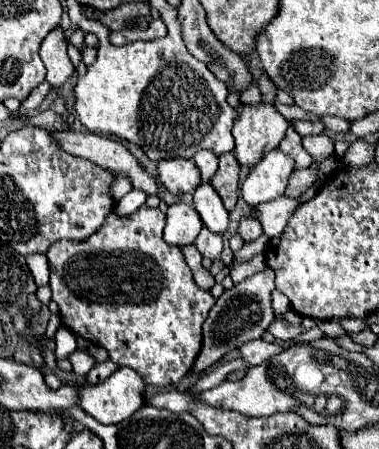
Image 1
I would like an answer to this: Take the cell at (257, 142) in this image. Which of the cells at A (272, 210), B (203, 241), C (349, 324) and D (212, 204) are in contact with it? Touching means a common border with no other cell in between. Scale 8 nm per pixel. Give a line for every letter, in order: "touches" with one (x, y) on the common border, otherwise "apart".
A: apart
B: apart
C: apart
D: apart

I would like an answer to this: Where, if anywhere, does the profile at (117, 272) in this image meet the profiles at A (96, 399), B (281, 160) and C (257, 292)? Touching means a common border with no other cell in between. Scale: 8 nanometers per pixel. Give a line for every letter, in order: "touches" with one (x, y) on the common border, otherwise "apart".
A: touches (136, 372)
B: apart
C: touches (201, 336)

